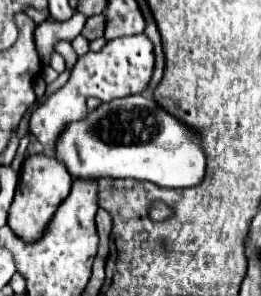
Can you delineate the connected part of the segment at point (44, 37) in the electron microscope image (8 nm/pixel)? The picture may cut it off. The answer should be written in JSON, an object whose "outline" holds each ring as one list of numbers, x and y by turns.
{"outline":[[73,17,69,21,63,21,63,24,46,24,44,21,37,25,34,33,35,45,45,67,49,65,55,43,57,41,73,41,81,33,85,21,87,21,85,17]]}

